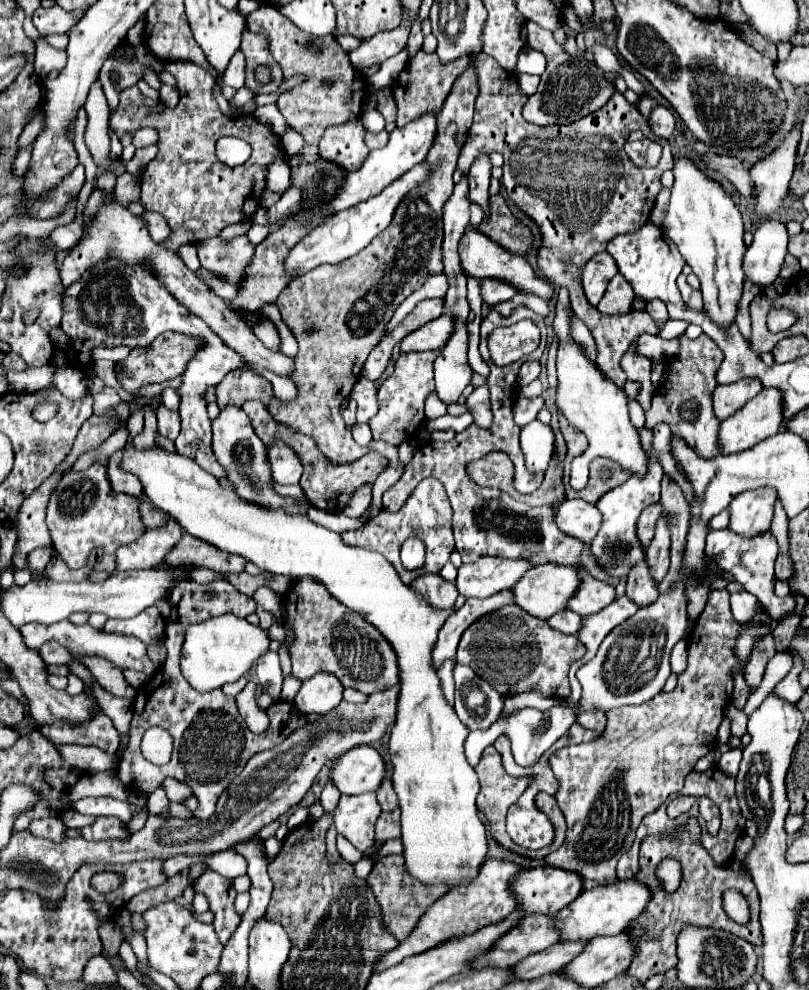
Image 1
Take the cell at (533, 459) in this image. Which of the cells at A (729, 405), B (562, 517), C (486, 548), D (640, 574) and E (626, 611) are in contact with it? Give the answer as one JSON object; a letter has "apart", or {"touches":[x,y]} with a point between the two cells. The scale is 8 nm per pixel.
{"A":"apart","B":"apart","C":{"touches":[521,448]},"D":"apart","E":"apart"}

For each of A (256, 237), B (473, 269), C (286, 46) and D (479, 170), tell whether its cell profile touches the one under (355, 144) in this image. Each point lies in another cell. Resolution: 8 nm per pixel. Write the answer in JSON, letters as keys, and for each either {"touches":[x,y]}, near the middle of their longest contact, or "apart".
{"A":"apart","B":"apart","C":{"touches":[335,124]},"D":"apart"}

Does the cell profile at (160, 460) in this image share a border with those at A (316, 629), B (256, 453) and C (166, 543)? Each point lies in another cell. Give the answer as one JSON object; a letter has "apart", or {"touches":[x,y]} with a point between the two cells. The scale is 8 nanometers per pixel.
{"A":{"touches":[360,617]},"B":{"touches":[278,505]},"C":{"touches":[177,524]}}

